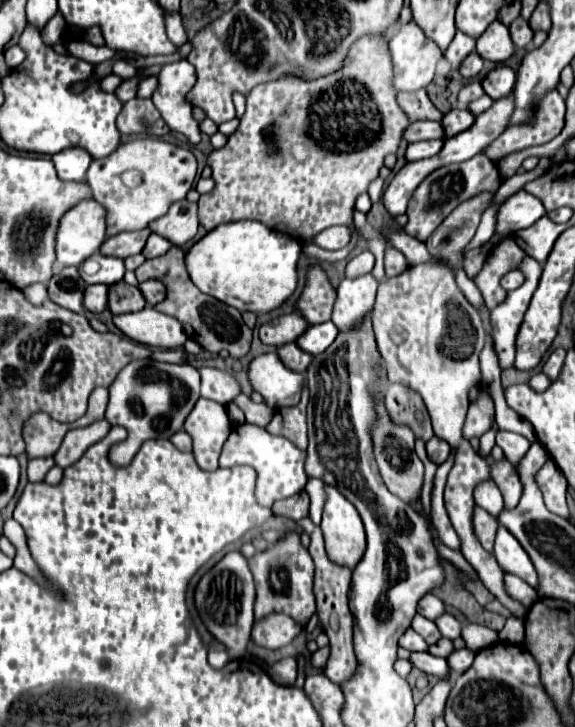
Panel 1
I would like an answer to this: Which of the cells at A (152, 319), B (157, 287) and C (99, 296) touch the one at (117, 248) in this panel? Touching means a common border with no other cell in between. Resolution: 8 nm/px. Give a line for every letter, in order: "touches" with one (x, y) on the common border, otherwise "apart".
A: apart
B: apart
C: apart

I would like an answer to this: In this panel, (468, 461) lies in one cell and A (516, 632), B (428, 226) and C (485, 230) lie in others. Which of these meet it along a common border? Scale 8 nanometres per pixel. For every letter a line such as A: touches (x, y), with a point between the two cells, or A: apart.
A: touches (517, 617)
B: touches (463, 201)
C: touches (483, 213)

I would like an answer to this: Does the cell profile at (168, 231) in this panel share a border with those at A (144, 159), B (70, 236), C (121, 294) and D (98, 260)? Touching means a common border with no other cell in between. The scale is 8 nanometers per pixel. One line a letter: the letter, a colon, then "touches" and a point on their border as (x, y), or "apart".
A: touches (165, 213)
B: apart
C: apart
D: apart

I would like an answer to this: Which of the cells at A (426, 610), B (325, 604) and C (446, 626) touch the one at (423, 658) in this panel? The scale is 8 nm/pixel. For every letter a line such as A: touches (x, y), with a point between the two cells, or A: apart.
A: apart
B: apart
C: apart

